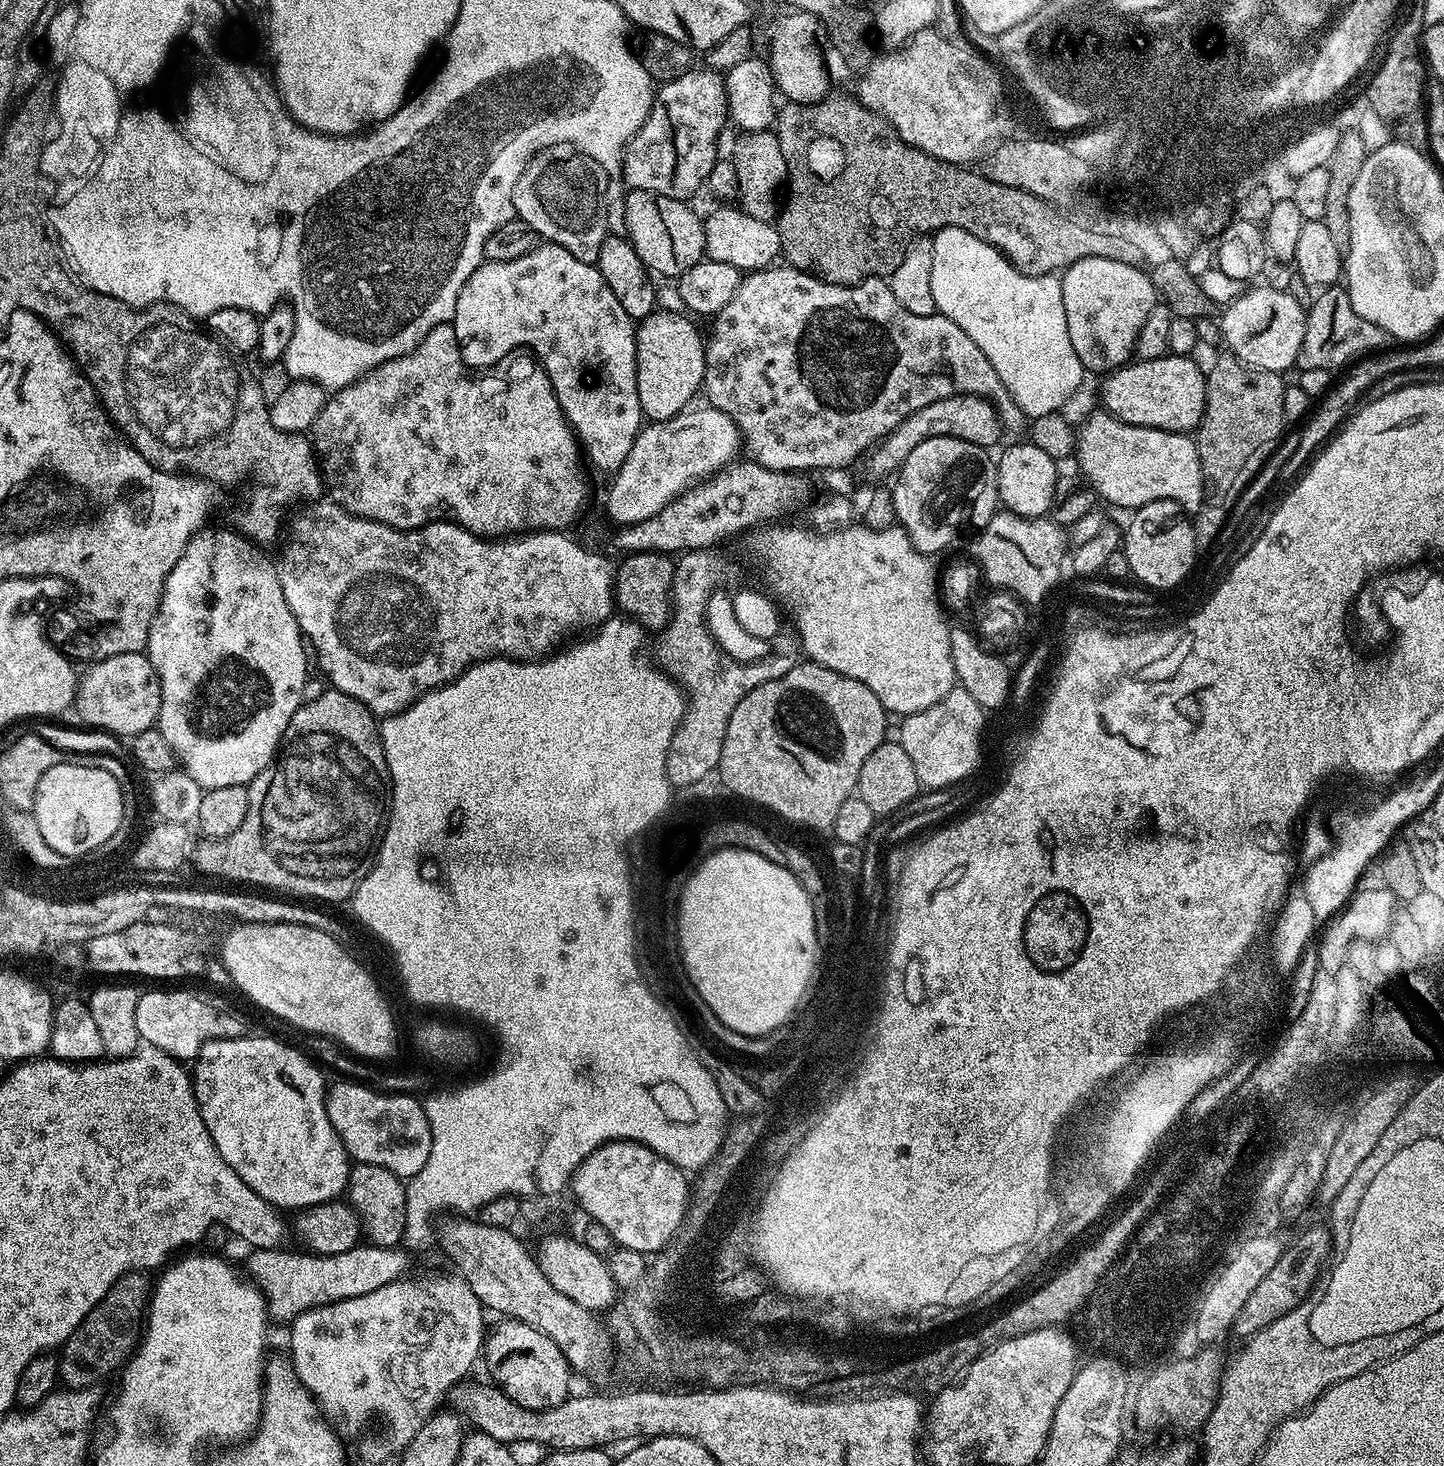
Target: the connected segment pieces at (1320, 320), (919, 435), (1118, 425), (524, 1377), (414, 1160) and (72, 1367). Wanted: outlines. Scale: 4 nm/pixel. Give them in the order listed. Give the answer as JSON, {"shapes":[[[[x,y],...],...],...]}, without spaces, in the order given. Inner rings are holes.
{"shapes":[[[[1329,286],[1313,299],[1312,307],[1307,309],[1305,337],[1302,338],[1295,367],[1300,372],[1315,368],[1344,370],[1361,358],[1367,358],[1387,349],[1389,344],[1389,334],[1386,330],[1382,330],[1382,326],[1374,326],[1374,322],[1366,322],[1366,318],[1362,318],[1362,314],[1354,310],[1348,297],[1347,287]]],[[[947,396],[946,398],[938,398],[938,402],[930,402],[930,406],[922,406],[922,410],[914,410],[914,414],[907,416],[889,436],[884,437],[875,448],[867,453],[868,472],[872,476],[889,475],[888,477],[891,477],[900,471],[900,467],[906,462],[910,450],[914,449],[914,446],[918,446],[918,442],[922,442],[926,438],[946,438],[947,436],[964,439],[980,448],[985,447],[986,441],[984,440],[996,440],[1002,436],[1000,419],[996,417],[996,410],[992,401],[983,400],[980,396]]],[[[1097,410],[1076,432],[1074,460],[1080,463],[1080,472],[1097,497],[1116,508],[1135,510],[1150,502],[1173,500],[1189,514],[1201,511],[1204,479],[1191,435],[1134,426]]],[[[509,1320],[499,1321],[496,1329],[487,1333],[482,1349],[482,1364],[488,1367],[493,1381],[518,1406],[526,1406],[535,1412],[547,1408],[557,1408],[562,1401],[568,1399],[568,1376],[570,1369],[562,1350],[542,1334],[534,1326],[526,1326],[526,1322]]],[[[341,1079],[341,1084],[331,1085],[328,1088],[326,1114],[334,1126],[334,1130],[342,1138],[344,1148],[349,1157],[357,1164],[382,1166],[401,1178],[410,1178],[426,1166],[426,1158],[430,1158],[432,1135],[430,1122],[424,1113],[424,1105],[412,1094],[389,1094],[385,1091],[370,1087],[364,1082],[353,1082],[351,1079]]],[[[141,1271],[124,1273],[98,1306],[79,1324],[78,1330],[61,1347],[57,1379],[69,1391],[95,1387],[104,1376],[115,1373],[131,1355],[150,1299],[150,1280]]]]}

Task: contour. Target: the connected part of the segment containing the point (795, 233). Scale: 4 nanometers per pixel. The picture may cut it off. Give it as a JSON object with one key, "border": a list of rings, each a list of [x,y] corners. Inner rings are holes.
{"border":[[[829,94],[816,104],[781,103],[775,113],[774,131],[782,146],[782,154],[786,158],[786,166],[788,167],[786,199],[778,213],[778,219],[775,221],[776,229],[780,235],[781,253],[783,259],[788,259],[785,261],[791,267],[797,268],[800,272],[806,272],[808,275],[824,281],[825,284],[851,286],[861,284],[863,280],[888,278],[902,262],[904,252],[907,251],[916,237],[927,237],[929,234],[939,231],[940,228],[956,227],[958,224],[962,225],[963,229],[971,228],[972,232],[980,233],[980,236],[988,237],[988,240],[995,240],[998,244],[1004,245],[1004,248],[1008,248],[1008,252],[1012,252],[1016,261],[1021,262],[1022,266],[1029,267],[1030,270],[1054,268],[1057,265],[1067,264],[1068,260],[1075,260],[1077,257],[1082,259],[1093,256],[1094,258],[1135,261],[1135,250],[1129,245],[1125,235],[1115,235],[1110,238],[1092,232],[1080,231],[1077,226],[1070,225],[1054,208],[1046,208],[1044,204],[1040,204],[1039,200],[1027,196],[1026,190],[1000,185],[996,181],[989,180],[979,171],[978,173],[972,172],[976,170],[971,167],[947,164],[944,160],[926,154],[921,148],[910,146],[877,112],[871,112],[865,104],[856,99],[855,95],[835,96],[835,94]]]}

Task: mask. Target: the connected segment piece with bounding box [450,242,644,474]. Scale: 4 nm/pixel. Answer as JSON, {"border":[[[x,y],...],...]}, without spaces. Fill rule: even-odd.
{"border":[[[549,242],[537,243],[528,253],[514,258],[513,261],[494,262],[489,260],[476,268],[474,274],[470,274],[470,278],[462,286],[462,294],[458,294],[458,306],[450,323],[460,347],[460,356],[464,359],[465,364],[473,370],[490,368],[501,358],[513,355],[517,350],[530,351],[546,370],[551,386],[554,387],[555,396],[558,398],[559,406],[563,410],[563,414],[575,432],[577,439],[582,443],[587,463],[589,460],[600,472],[615,474],[622,466],[622,462],[626,462],[626,456],[633,446],[634,438],[637,437],[644,422],[641,402],[638,400],[636,322],[630,318],[626,310],[618,303],[618,298],[614,298],[614,290],[610,290],[610,286],[606,286],[606,282],[595,264],[580,262],[562,246]]]}

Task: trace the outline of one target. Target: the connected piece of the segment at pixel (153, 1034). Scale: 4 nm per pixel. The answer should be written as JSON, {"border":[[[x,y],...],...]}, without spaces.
{"border":[[[140,992],[138,1034],[149,1048],[158,1048],[181,1062],[195,1061],[202,1046],[211,1040],[233,1040],[245,1035],[244,1024],[232,1012],[207,1004],[192,992]]]}

